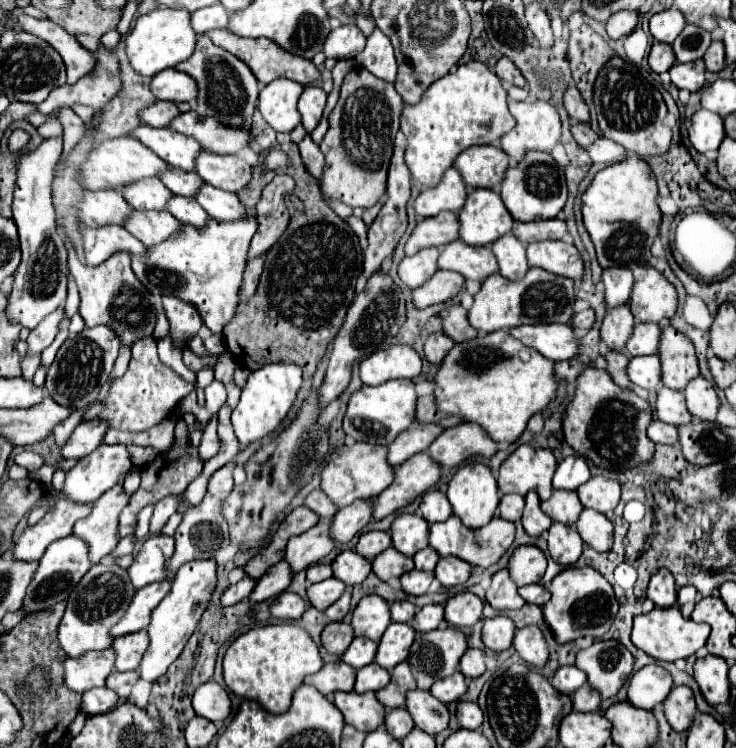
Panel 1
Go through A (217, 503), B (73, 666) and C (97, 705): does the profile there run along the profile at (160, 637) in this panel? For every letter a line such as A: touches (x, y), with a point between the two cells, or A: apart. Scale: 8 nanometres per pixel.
A: touches (188, 562)
B: apart
C: apart

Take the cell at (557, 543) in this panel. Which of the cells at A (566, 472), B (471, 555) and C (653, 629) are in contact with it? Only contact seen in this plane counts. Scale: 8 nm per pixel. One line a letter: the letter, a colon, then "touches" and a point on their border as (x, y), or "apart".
A: apart
B: apart
C: apart

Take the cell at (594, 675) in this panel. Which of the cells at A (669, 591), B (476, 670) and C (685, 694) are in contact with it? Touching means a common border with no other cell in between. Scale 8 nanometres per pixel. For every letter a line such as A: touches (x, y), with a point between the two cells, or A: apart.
A: apart
B: apart
C: apart

